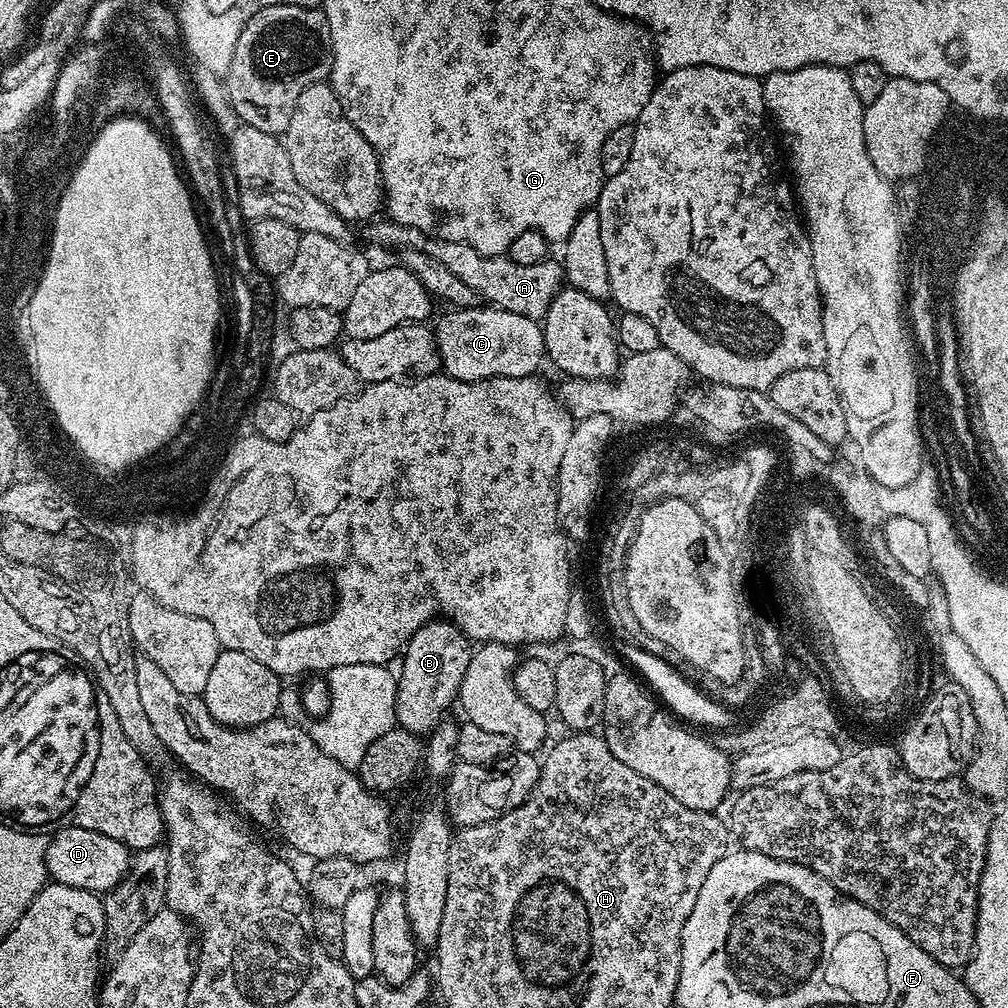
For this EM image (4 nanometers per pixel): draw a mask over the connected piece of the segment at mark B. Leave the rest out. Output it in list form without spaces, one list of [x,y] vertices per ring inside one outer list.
[[[437,618],[415,632],[402,649],[399,661],[398,679],[396,682],[396,722],[407,732],[424,738],[433,732],[440,721],[449,715],[448,712],[457,703],[462,686],[462,678],[466,678],[466,666],[470,666],[470,658],[474,651],[473,641],[469,640],[463,630],[454,626],[451,620]]]

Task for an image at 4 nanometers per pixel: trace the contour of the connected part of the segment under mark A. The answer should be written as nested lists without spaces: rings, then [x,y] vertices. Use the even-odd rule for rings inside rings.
[[[376,218],[367,225],[364,236],[372,244],[381,244],[384,248],[401,250],[404,248],[417,248],[426,254],[438,258],[442,265],[450,270],[454,277],[460,278],[466,286],[476,292],[481,301],[487,302],[491,307],[508,310],[510,313],[520,314],[534,321],[541,321],[550,302],[560,291],[563,279],[563,265],[554,258],[543,260],[540,263],[523,266],[503,256],[480,256],[474,246],[466,246],[462,242],[449,240],[435,240],[433,236],[422,234],[422,230],[402,226],[390,218]]]

